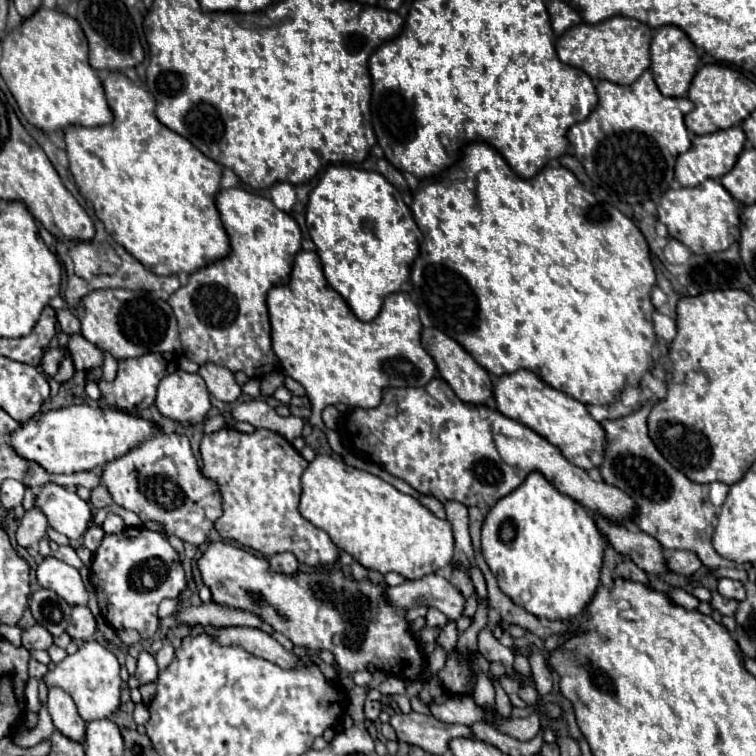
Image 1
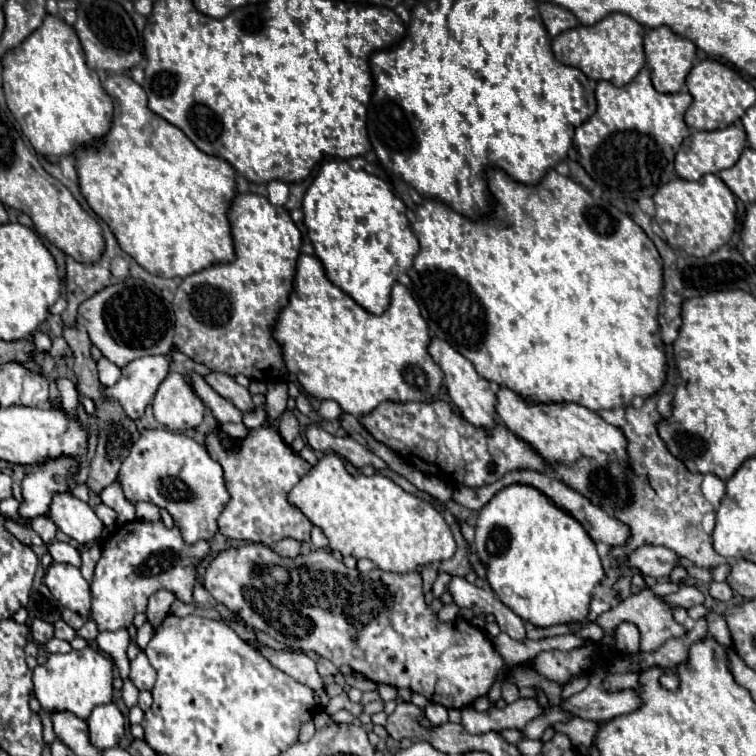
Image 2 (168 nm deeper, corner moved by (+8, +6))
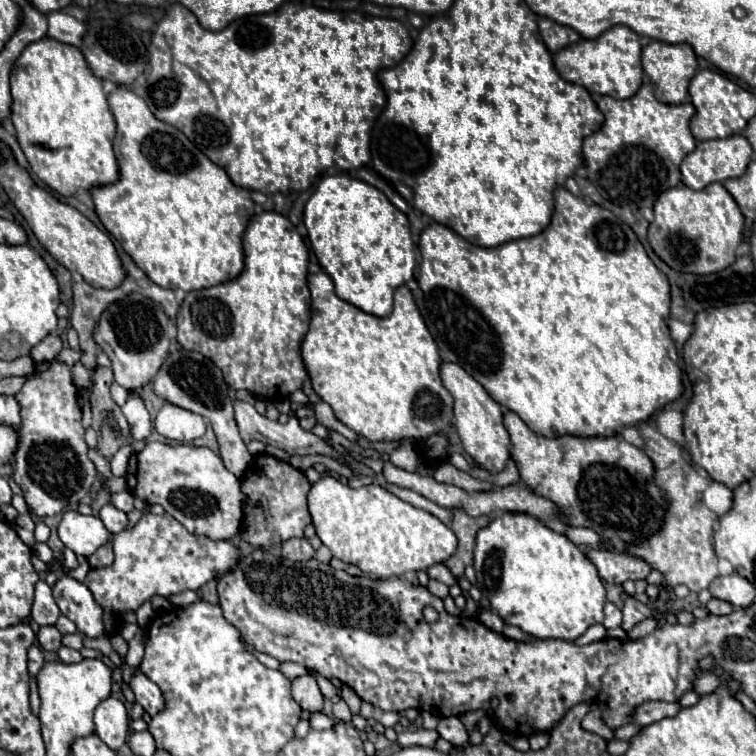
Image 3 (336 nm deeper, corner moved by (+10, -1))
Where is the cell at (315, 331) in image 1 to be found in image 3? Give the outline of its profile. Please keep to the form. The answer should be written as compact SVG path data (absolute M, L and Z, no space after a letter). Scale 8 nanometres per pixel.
M328 273L308 277L312 289L312 321L302 343L302 359L306 363L314 391L332 407L334 415L368 441L424 441L442 433L454 421L454 399L440 379L438 347L414 303L406 285L396 289L394 311L388 317L374 317L346 303L334 293Z

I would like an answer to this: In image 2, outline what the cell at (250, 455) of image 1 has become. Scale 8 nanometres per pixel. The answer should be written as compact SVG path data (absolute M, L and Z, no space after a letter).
M270 380L266 386L266 422L260 428L248 430L244 438L232 438L222 430L214 430L206 436L206 450L222 466L230 494L224 512L218 516L218 532L226 538L264 546L272 546L282 538L294 538L298 542L310 540L310 520L290 506L286 496L312 466L302 460L276 430L276 420L286 410L286 382Z

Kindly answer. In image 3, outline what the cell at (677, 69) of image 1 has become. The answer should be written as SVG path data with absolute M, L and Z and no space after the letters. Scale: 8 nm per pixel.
M652 41L650 45L646 45L642 49L642 67L656 89L656 99L660 99L660 103L678 105L688 99L688 85L696 73L698 61L696 61L694 49L688 43L670 45L670 43L662 43L662 41Z

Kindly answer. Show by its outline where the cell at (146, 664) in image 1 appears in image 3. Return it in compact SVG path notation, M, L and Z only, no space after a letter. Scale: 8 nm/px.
M136 671L134 677L132 677L130 687L136 695L136 701L148 711L150 717L158 715L164 709L164 697L162 697L160 687L156 683L152 683L144 673Z

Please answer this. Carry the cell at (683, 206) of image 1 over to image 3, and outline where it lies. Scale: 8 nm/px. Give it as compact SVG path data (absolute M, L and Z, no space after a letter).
M712 183L702 191L676 185L656 199L654 215L654 223L648 227L648 241L668 267L680 273L710 275L736 261L736 249L744 237L744 215L722 183Z

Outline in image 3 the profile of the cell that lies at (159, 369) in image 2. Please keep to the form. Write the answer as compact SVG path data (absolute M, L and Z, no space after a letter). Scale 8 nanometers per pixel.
M132 393L132 397L128 397L126 405L122 407L122 413L130 425L130 435L134 441L144 441L150 437L152 433L152 419L142 403L142 399Z

